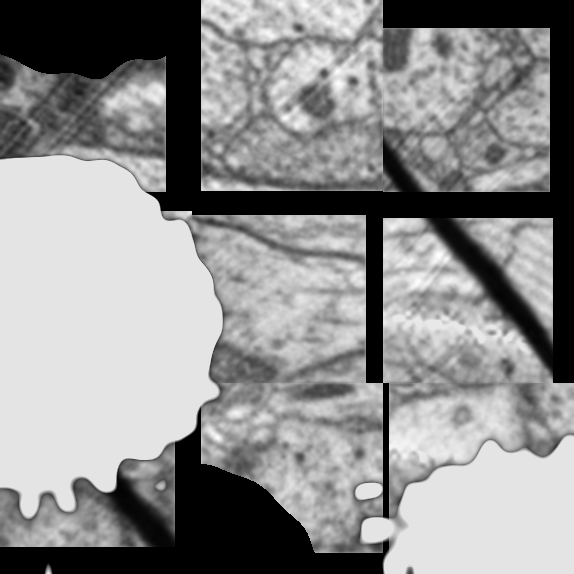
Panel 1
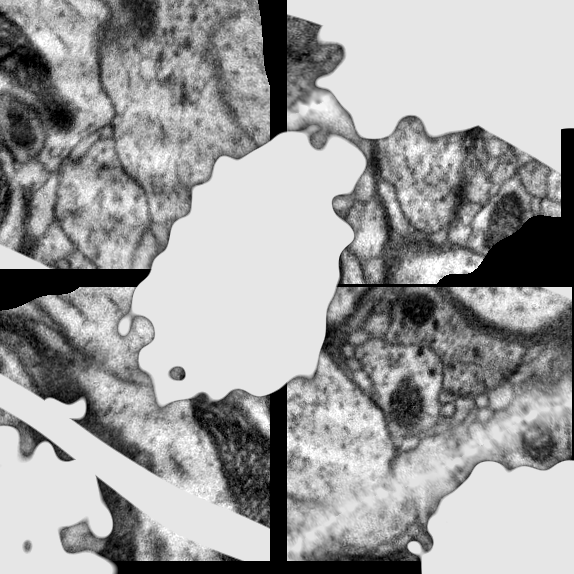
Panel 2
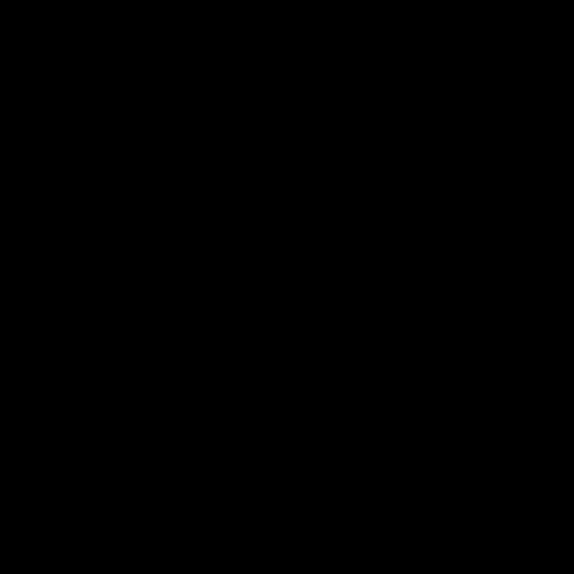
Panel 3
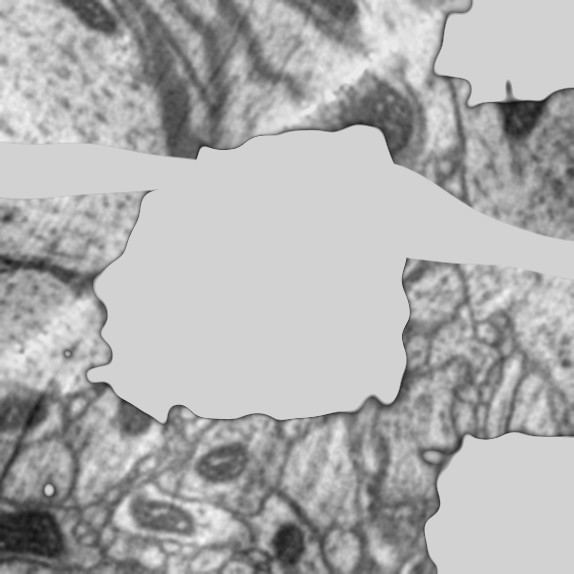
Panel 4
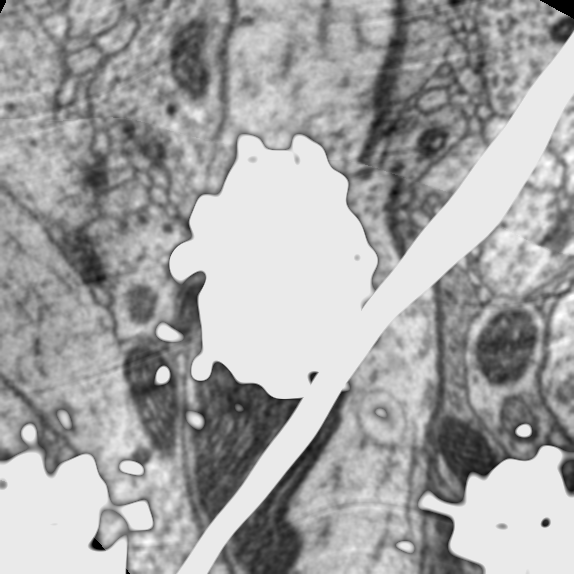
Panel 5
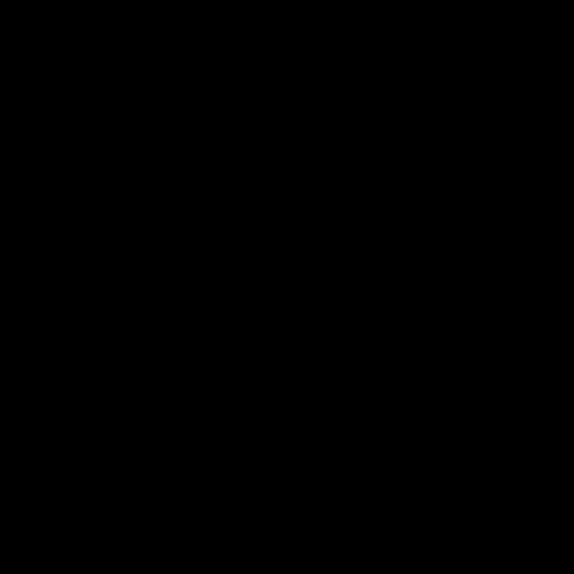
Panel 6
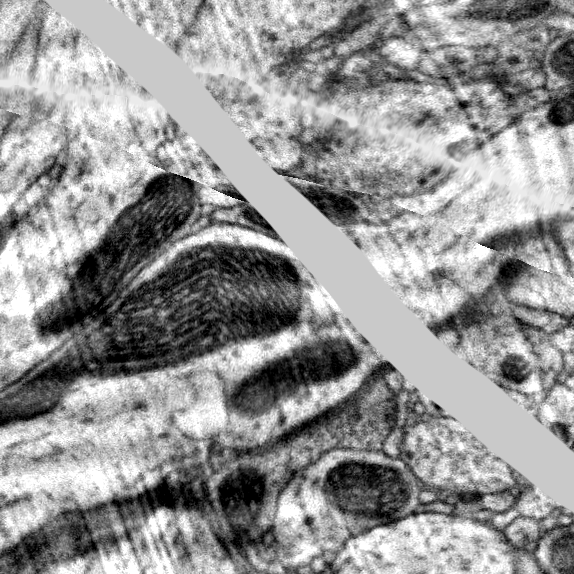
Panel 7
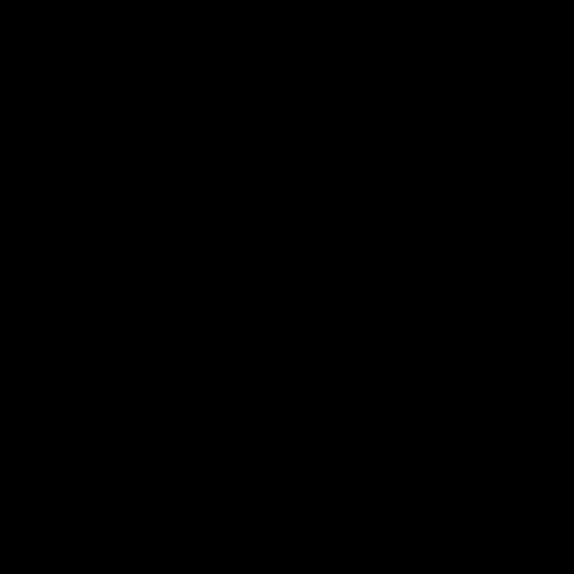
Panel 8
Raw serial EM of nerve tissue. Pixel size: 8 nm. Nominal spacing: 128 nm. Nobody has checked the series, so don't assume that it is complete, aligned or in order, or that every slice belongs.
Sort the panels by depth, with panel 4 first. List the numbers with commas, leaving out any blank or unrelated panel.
4, 2, 7, 5, 1

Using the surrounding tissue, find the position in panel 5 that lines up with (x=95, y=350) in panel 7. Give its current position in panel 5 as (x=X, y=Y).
(x=226, y=489)

